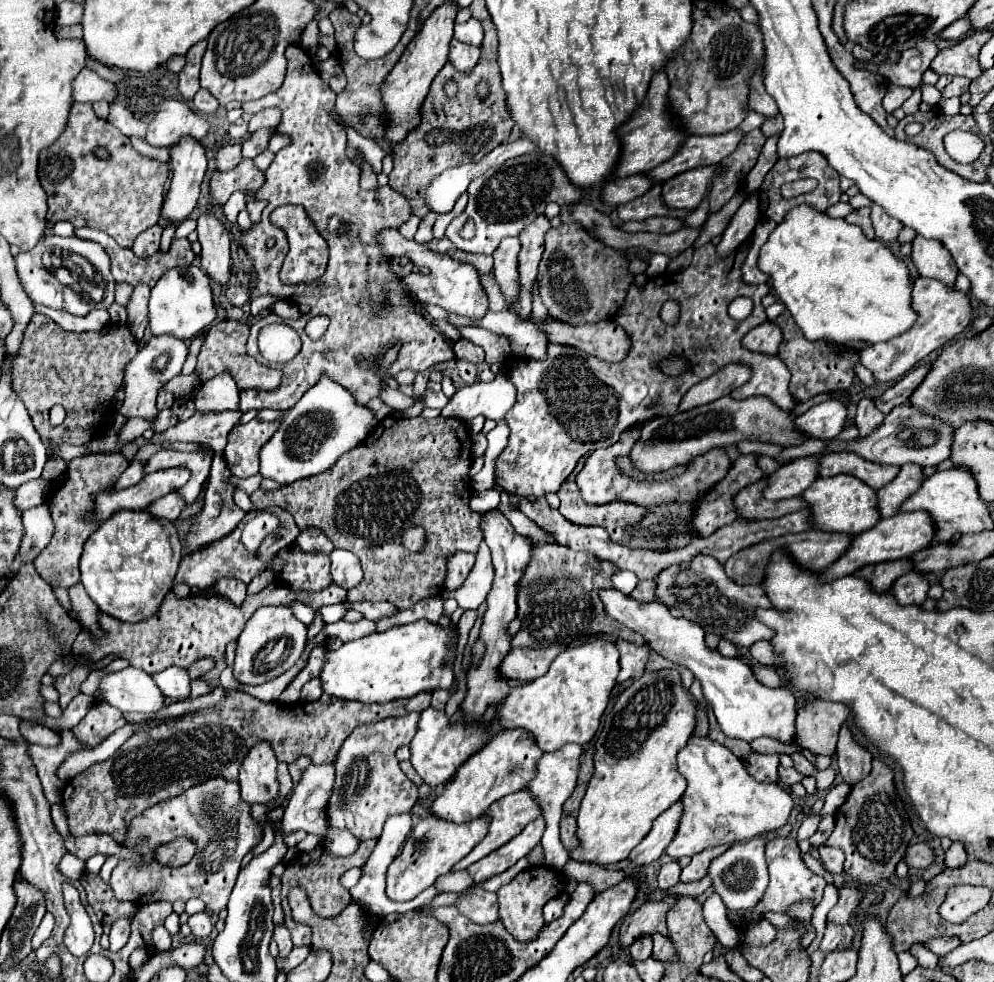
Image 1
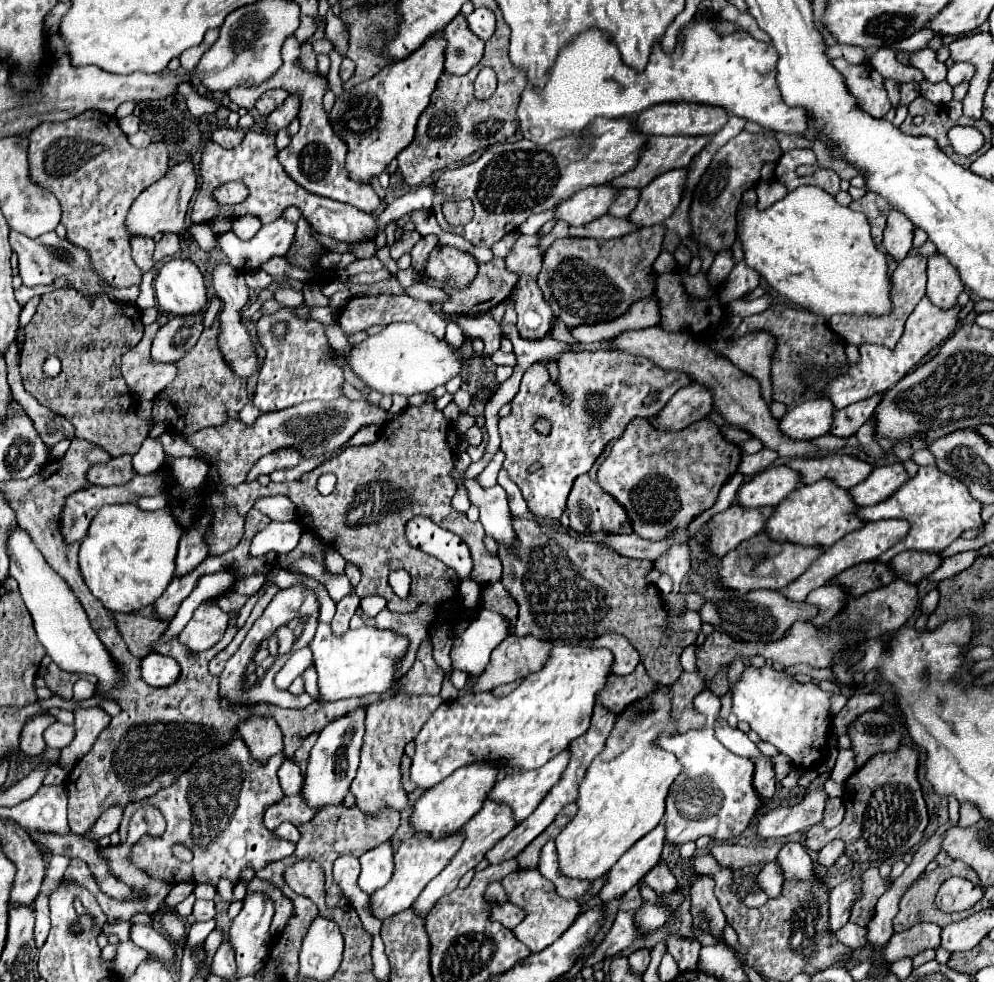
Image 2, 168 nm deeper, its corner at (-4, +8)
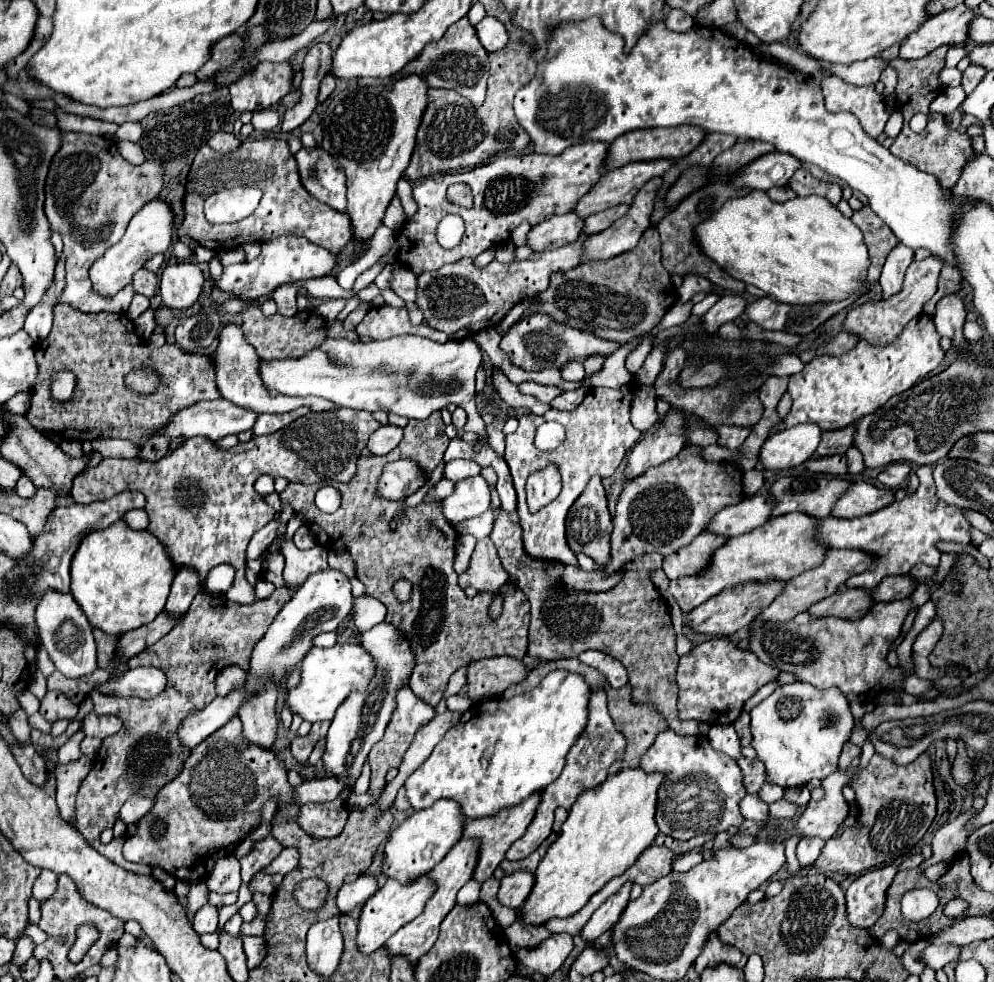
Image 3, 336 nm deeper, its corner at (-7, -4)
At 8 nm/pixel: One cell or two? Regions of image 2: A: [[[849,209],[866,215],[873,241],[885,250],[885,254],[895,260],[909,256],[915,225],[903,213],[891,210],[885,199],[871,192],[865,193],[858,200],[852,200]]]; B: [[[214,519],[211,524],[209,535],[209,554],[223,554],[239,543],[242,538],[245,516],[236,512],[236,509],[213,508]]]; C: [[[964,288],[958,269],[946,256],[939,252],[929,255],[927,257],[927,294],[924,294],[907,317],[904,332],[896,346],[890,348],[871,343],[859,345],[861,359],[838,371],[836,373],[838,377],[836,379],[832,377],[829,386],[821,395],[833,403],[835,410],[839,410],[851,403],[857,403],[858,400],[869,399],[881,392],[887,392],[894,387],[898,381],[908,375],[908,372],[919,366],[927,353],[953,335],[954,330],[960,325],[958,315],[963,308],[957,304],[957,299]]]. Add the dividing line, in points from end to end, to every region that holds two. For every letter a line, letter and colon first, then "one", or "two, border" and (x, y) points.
A: two, border (890, 209), (883, 228), (880, 246)
B: one
C: two, border (927, 294), (935, 304), (942, 308), (957, 304)

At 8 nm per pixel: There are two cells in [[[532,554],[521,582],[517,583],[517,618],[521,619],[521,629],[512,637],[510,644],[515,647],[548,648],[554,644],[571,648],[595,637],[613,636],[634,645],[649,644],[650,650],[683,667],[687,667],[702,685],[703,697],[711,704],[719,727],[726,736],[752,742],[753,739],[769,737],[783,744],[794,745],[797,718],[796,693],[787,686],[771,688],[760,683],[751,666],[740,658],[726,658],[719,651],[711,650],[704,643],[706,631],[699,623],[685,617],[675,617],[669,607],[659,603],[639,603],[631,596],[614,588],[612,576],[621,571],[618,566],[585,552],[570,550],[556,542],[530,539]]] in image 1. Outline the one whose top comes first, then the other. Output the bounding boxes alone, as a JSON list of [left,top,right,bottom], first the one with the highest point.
[[511,539,647,648],[600,589,797,745]]

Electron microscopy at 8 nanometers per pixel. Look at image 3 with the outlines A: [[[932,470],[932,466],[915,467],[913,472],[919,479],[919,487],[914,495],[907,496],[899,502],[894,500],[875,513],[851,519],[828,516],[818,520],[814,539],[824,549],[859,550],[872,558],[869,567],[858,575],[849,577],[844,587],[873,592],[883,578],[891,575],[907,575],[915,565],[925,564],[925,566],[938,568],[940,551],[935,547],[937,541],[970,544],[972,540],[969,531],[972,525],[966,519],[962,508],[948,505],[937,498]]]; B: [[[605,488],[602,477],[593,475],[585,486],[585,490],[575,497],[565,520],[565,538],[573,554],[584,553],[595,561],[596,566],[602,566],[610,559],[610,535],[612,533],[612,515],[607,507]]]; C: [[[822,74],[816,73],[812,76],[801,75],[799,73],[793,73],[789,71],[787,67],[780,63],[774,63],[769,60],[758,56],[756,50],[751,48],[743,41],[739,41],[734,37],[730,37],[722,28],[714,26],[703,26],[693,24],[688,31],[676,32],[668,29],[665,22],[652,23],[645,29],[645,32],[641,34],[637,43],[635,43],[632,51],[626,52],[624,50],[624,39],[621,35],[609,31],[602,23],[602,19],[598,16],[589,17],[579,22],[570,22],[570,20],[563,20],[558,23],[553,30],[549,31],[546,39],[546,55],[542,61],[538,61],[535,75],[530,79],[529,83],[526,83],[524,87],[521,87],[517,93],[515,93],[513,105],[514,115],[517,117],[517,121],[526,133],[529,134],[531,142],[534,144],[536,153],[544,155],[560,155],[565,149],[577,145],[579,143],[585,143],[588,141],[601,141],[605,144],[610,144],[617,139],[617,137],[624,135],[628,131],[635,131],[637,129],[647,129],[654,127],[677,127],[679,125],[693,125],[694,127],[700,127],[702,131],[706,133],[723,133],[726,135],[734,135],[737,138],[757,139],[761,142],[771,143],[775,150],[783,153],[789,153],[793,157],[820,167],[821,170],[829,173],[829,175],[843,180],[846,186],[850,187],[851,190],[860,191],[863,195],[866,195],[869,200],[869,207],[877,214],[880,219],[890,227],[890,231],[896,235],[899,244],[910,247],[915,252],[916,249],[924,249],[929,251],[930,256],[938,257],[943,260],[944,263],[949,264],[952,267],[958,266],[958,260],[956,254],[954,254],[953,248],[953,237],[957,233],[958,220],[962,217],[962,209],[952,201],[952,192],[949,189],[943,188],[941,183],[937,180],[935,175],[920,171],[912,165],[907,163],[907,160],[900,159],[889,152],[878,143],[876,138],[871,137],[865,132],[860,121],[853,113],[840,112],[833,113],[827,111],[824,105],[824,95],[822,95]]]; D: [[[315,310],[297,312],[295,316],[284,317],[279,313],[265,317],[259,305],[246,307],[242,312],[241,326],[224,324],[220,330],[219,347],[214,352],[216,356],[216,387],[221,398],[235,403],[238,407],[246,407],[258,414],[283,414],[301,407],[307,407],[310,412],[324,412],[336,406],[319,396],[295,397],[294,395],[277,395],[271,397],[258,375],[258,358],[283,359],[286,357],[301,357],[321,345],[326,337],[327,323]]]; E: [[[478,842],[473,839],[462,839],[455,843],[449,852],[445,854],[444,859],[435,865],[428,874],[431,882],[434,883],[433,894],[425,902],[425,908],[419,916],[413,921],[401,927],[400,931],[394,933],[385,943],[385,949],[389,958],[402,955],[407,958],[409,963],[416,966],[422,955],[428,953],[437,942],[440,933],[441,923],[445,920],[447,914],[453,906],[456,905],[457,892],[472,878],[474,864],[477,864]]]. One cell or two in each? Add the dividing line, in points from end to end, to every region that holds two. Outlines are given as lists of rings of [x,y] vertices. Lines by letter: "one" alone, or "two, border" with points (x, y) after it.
A: one
B: one
C: one
D: two, border (240, 326), (241, 334), (245, 341), (256, 352), (258, 357)
E: one

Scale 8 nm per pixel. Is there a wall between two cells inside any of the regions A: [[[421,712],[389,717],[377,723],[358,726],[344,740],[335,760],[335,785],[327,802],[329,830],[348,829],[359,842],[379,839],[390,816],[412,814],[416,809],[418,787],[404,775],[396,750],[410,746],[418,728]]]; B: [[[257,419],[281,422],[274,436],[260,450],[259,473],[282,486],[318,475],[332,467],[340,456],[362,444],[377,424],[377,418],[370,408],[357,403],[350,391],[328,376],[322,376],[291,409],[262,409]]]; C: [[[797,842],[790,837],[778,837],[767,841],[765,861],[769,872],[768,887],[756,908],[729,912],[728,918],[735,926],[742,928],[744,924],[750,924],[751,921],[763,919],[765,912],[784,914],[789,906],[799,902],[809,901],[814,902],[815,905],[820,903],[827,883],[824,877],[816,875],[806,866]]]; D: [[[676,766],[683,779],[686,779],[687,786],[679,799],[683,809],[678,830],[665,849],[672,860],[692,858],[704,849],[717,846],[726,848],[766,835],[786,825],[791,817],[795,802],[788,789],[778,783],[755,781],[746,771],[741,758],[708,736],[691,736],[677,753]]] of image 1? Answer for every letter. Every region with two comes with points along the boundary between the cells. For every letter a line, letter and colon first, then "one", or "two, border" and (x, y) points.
A: one
B: one
C: one
D: one

